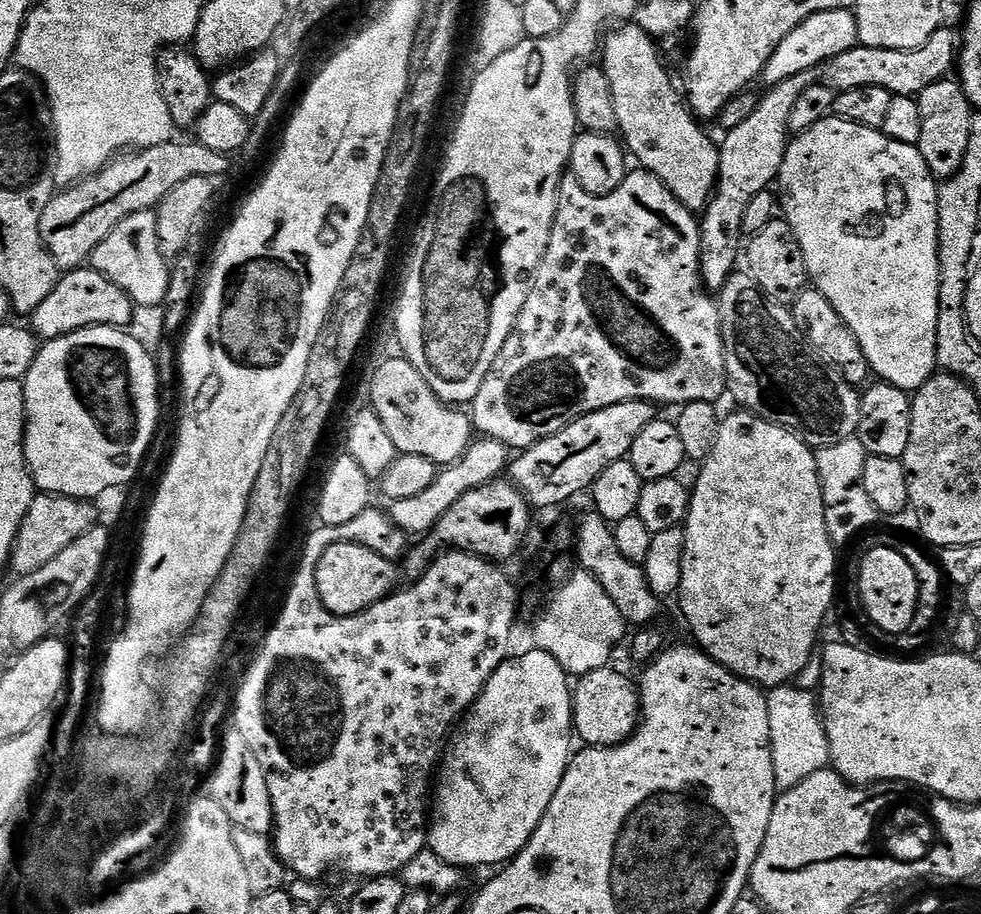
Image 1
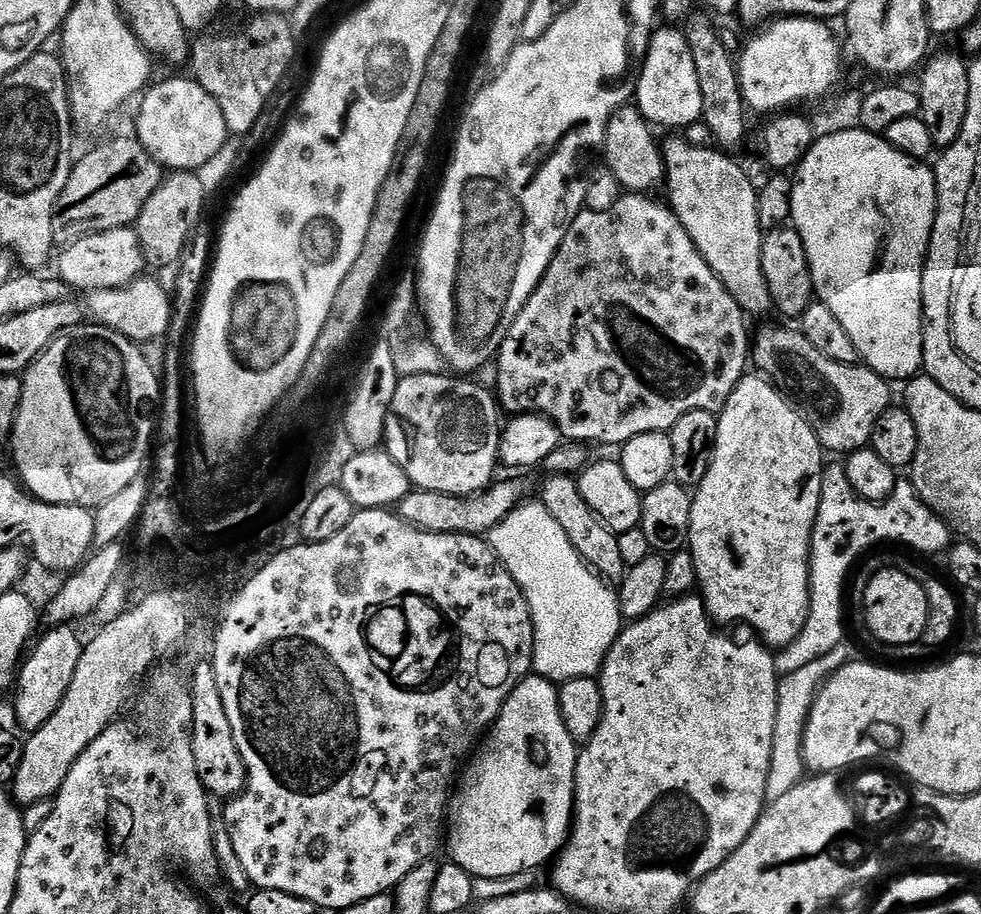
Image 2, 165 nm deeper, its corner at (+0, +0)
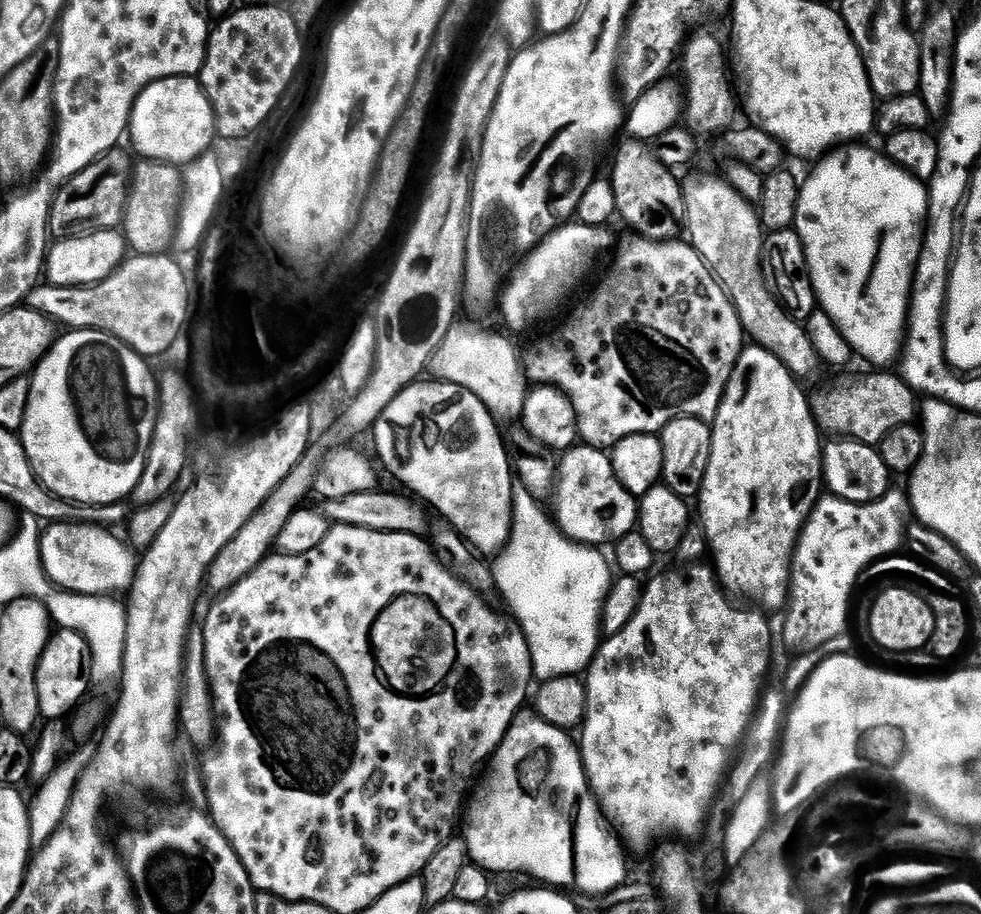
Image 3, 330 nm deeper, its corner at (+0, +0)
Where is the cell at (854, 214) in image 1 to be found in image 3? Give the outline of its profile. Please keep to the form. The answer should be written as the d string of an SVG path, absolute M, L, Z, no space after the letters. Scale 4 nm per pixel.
M864 146L837 147L835 150L827 153L815 165L817 168L809 174L808 181L805 179L800 186L798 214L796 215L794 230L800 236L800 241L804 247L806 262L808 263L808 273L816 291L817 305L823 308L826 314L830 314L830 318L834 318L834 326L838 326L838 330L842 330L842 338L846 338L846 342L850 342L853 353L859 359L861 356L862 359L876 364L872 366L888 366L888 363L892 359L893 363L901 353L902 343L906 335L908 302L912 299L912 279L916 273L916 263L922 250L924 230L928 219L928 189L921 181L915 180L909 172L893 164L887 155L881 154L879 151L877 151L878 153L871 152L868 148L860 147Z

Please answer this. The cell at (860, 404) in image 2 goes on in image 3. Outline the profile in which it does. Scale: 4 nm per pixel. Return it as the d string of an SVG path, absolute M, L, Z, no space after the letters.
M888 370L873 372L876 372L873 376L864 376L853 384L832 388L825 396L811 399L812 415L825 433L833 432L831 435L836 438L851 438L863 444L879 446L890 430L906 426L917 419L918 396L912 387L899 375L891 376Z

